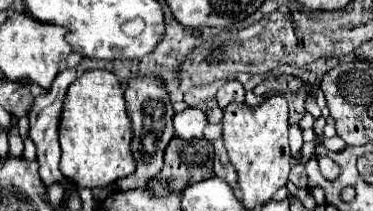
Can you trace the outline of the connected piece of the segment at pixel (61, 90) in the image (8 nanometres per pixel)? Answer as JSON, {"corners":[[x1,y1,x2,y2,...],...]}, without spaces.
{"corners":[[67,67,65,71,57,73,51,89,45,93,45,95,39,95,35,97,35,103,33,103,33,109,29,113,29,121,31,121,31,127,29,127,29,137,33,139,35,147,37,147,37,161,39,161,39,171,41,171,41,179,45,183,61,183,63,187,67,187,67,191,71,189,67,179,61,175,59,171,59,121,61,121,61,111,63,111,63,99,67,95,67,87,77,79,77,67]]}

